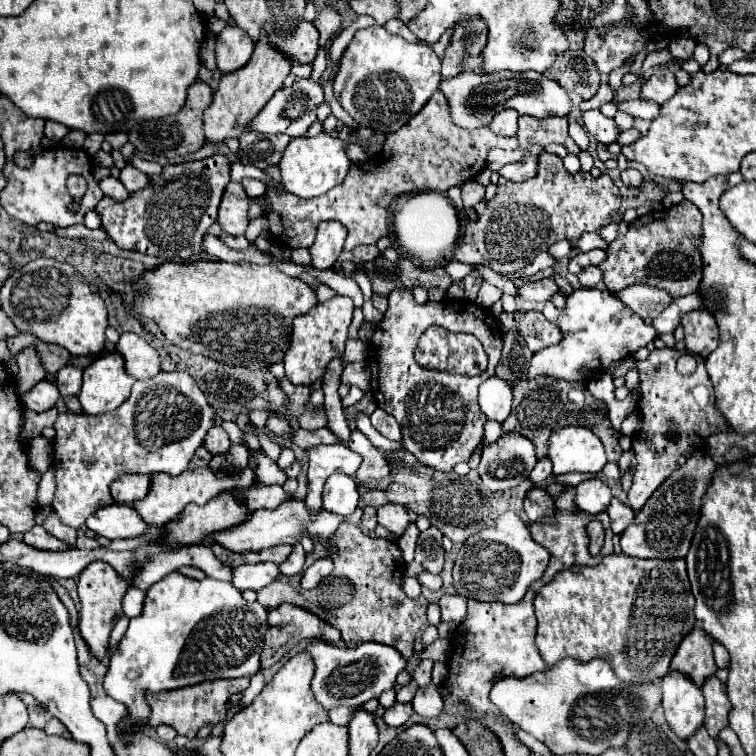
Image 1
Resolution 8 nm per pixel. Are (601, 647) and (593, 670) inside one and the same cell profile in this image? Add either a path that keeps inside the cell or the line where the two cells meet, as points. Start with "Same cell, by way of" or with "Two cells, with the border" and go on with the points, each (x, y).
Two cells, with the border (547, 668), (556, 665), (558, 661), (566, 657), (583, 662), (599, 657), (611, 662), (613, 668), (615, 668), (615, 674), (625, 682), (658, 681)

